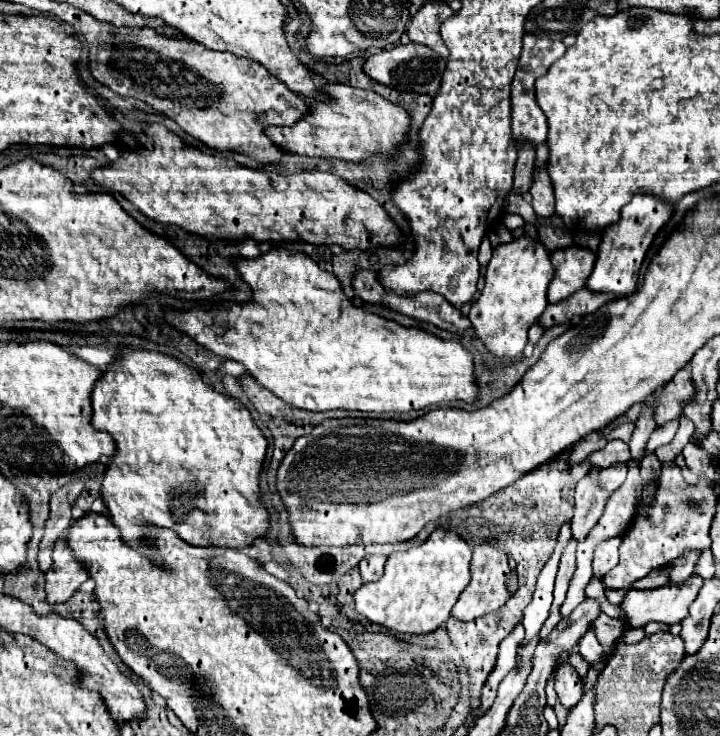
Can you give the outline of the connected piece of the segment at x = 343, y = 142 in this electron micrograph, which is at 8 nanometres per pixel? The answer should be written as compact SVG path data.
M325 84L321 92L327 96L327 100L311 100L307 114L293 126L267 126L265 134L271 138L271 142L301 156L359 162L369 160L375 152L393 154L405 140L409 116L401 106L371 90L361 90L347 84Z

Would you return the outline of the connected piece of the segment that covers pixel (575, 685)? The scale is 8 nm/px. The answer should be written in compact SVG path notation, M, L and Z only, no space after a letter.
M565 662L557 668L557 682L555 682L557 698L565 708L577 706L577 702L583 698L583 678L577 674L575 668Z

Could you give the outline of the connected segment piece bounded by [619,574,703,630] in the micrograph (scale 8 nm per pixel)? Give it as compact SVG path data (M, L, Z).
M693 574L693 576L689 576L687 582L683 582L683 584L671 584L671 582L669 582L667 586L653 588L653 590L637 590L637 588L631 588L631 590L625 594L625 600L619 604L619 610L625 614L625 616L621 618L625 630L643 628L647 622L661 622L661 624L675 624L675 622L681 622L681 620L687 616L689 604L697 598L697 592L699 592L701 586L703 586L703 580Z

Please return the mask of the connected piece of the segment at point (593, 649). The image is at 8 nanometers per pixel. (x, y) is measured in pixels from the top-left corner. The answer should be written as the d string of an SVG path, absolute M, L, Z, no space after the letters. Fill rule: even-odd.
M587 630L583 634L577 648L579 648L579 654L583 656L583 660L587 660L587 662L597 662L601 658L601 644L597 642L595 634L591 634L591 630Z

